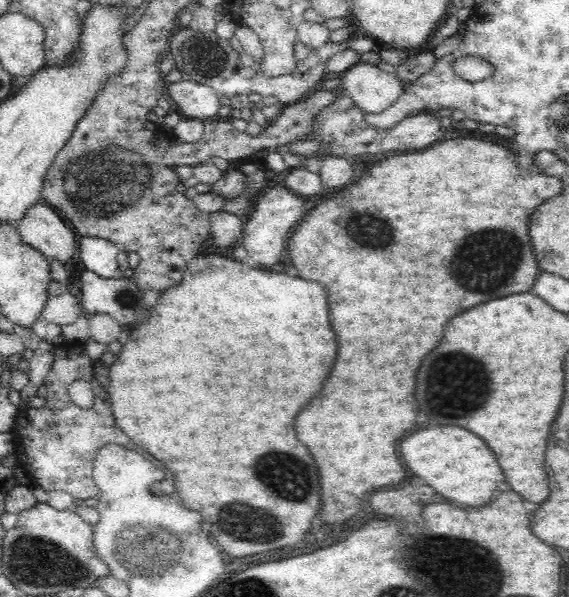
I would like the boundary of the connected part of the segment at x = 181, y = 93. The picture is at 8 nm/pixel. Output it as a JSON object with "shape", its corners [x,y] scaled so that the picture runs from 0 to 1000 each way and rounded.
{"shape":[[[313,136],[295,141],[292,156],[309,171],[316,188],[330,198],[357,206],[383,198],[387,186],[385,159],[364,142],[343,136]]]}

